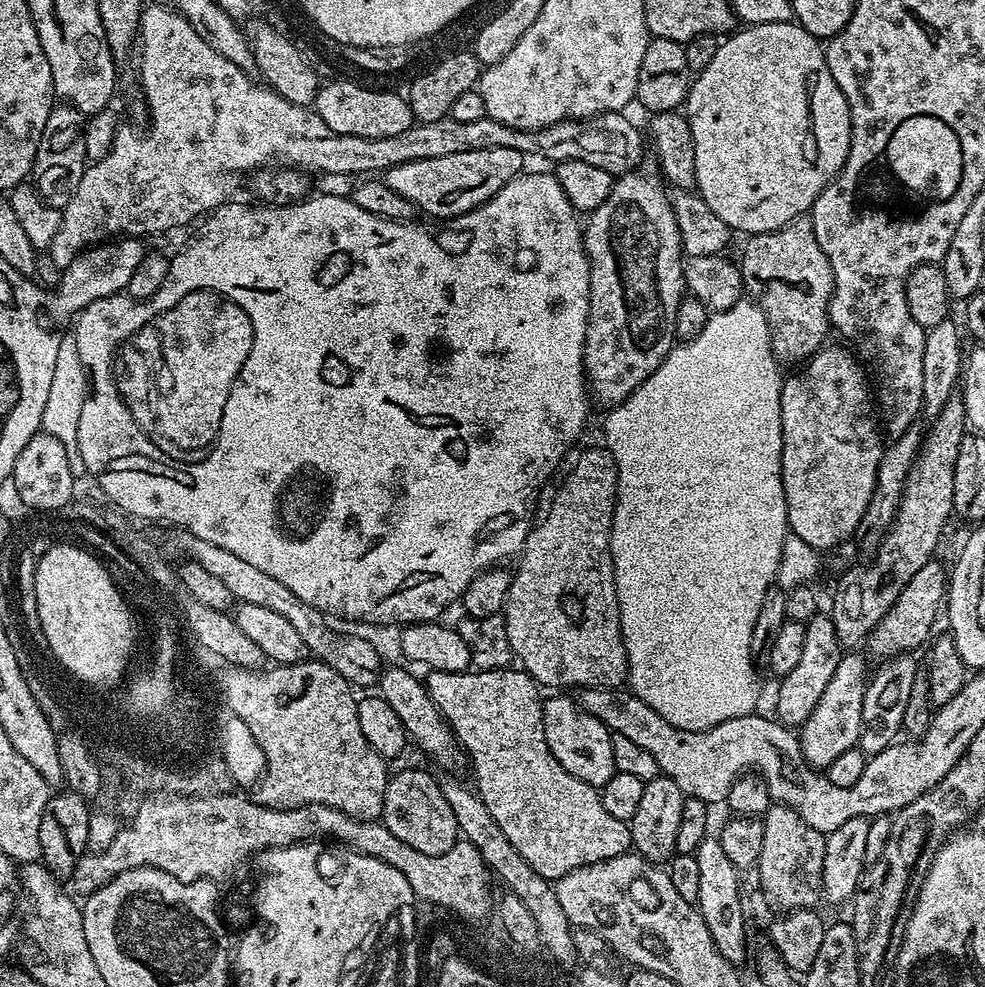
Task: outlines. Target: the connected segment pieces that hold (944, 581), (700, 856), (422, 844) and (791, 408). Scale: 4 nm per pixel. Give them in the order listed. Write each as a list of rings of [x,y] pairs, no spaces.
[[[934,558],[926,566],[922,566],[922,570],[918,570],[918,574],[914,574],[914,578],[906,582],[902,594],[898,594],[896,605],[884,615],[882,622],[878,622],[878,626],[868,637],[867,651],[872,651],[874,655],[880,656],[879,658],[891,658],[915,653],[915,648],[922,647],[924,643],[925,647],[933,635],[936,611],[945,607],[949,583],[949,573],[939,564],[939,559]]]
[[[706,838],[696,847],[695,858],[698,862],[699,889],[696,904],[700,909],[702,918],[710,930],[710,938],[714,938],[714,946],[726,962],[737,966],[748,956],[748,940],[744,937],[744,904],[740,901],[741,873],[726,858],[719,839]]]
[[[404,768],[389,775],[382,823],[394,838],[398,838],[398,842],[414,846],[418,854],[446,854],[446,850],[461,839],[458,822],[454,822],[454,810],[450,810],[450,802],[446,802],[446,794],[442,794],[439,779],[420,768]]]
[[[831,344],[819,348],[796,370],[801,372],[794,373],[789,380],[787,377],[780,385],[782,486],[788,507],[788,527],[791,535],[802,538],[802,542],[810,542],[810,546],[818,550],[832,548],[855,537],[858,522],[862,522],[862,514],[866,514],[866,508],[870,506],[874,482],[878,478],[878,462],[886,447],[874,411],[874,396],[870,384],[864,381],[865,369],[861,361],[847,347]]]

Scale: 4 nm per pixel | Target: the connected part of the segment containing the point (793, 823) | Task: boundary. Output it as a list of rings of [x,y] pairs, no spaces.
[[[773,803],[764,813],[764,837],[758,865],[760,884],[778,910],[815,909],[824,890],[825,833],[814,830],[793,808]]]

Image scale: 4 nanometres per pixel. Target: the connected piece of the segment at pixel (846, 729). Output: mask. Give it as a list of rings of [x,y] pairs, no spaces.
[[[848,650],[836,662],[834,678],[822,690],[822,698],[818,698],[818,706],[814,706],[814,714],[806,718],[799,729],[800,749],[811,768],[826,770],[838,754],[846,754],[846,750],[857,747],[862,730],[862,698],[864,689],[870,679],[870,668],[864,661],[865,653],[860,650]]]

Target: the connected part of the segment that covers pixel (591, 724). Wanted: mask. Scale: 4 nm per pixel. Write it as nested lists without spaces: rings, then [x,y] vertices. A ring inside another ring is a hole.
[[[552,694],[544,700],[542,710],[542,726],[546,730],[546,746],[550,746],[550,754],[562,762],[562,770],[574,774],[574,778],[582,778],[597,790],[606,786],[610,778],[617,772],[614,766],[614,746],[612,733],[608,727],[594,714],[584,711],[575,699],[568,694]]]

